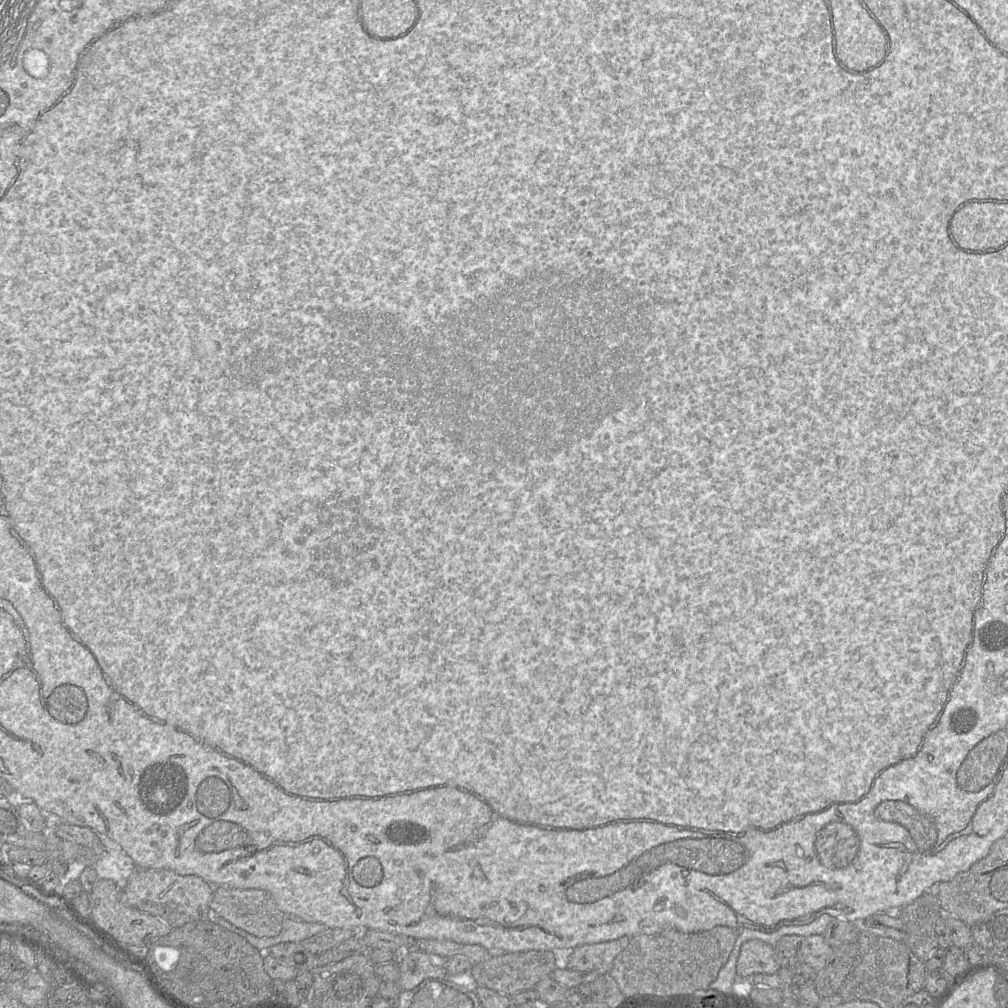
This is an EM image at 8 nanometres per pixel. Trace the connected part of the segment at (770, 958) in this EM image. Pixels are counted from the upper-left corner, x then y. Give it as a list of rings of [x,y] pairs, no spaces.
[[[751,939],[742,944],[736,963],[738,978],[751,979],[755,974],[773,974],[779,968],[774,947],[759,939]]]

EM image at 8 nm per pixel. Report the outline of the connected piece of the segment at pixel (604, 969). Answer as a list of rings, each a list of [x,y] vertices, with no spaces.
[[[623,936],[607,942],[577,946],[570,953],[567,969],[607,974],[614,959],[628,946],[630,938]]]

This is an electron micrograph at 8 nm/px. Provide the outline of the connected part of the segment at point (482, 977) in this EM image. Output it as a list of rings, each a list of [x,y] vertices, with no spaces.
[[[532,950],[494,953],[489,959],[472,964],[469,973],[477,985],[484,986],[507,997],[512,997],[522,991],[534,990],[539,981],[546,976],[550,976],[555,969],[556,960],[552,951]]]

